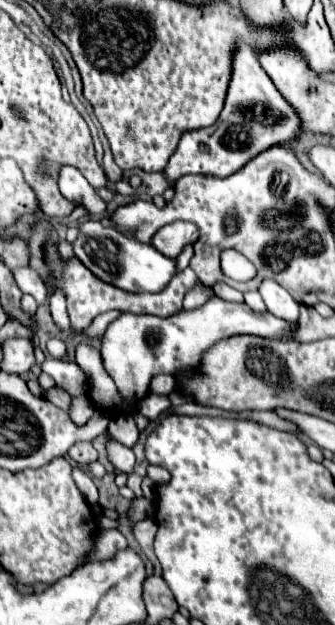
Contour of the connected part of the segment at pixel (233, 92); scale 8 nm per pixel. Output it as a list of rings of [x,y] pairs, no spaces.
[[[237,38],[231,62],[231,82],[221,116],[211,128],[201,128],[183,134],[175,154],[171,156],[165,168],[165,174],[173,182],[185,174],[209,174],[219,178],[231,176],[259,152],[295,138],[297,130],[299,118],[295,110],[277,92],[271,78],[259,66],[253,50],[241,38]]]

